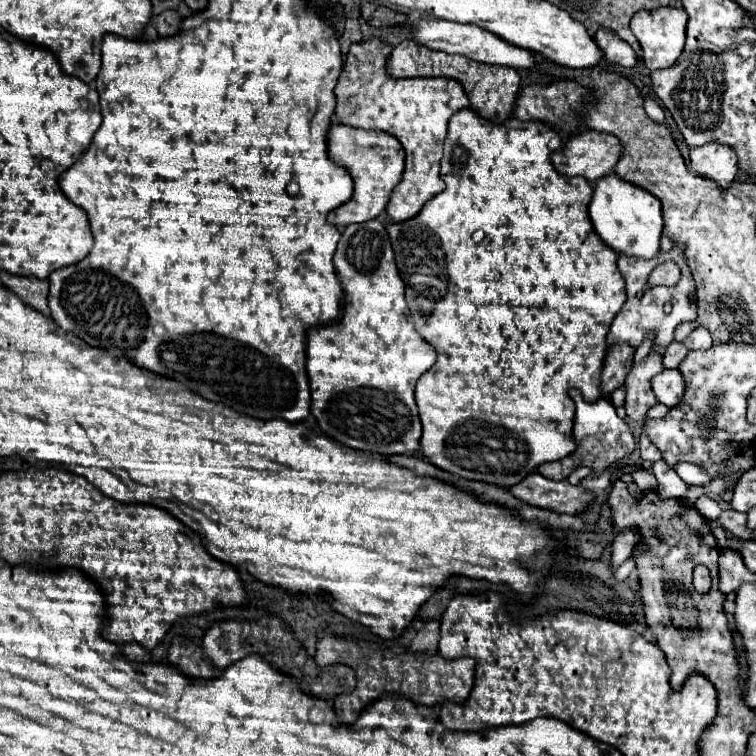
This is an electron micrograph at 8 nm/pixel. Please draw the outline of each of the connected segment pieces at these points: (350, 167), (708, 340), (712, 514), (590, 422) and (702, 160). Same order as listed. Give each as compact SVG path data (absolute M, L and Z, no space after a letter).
M332 123L328 131L328 157L344 167L352 181L354 181L354 193L352 199L338 209L328 213L328 223L336 227L346 227L352 223L364 223L368 219L376 219L390 199L392 189L400 183L402 171L404 171L404 149L398 143L396 137L388 133L376 133L376 131L364 131L364 129L352 129L348 125Z
M696 327L682 343L688 349L710 349L712 347L712 335L706 327Z
M700 497L698 501L696 501L696 509L706 517L706 519L716 519L718 517L718 513L720 513L720 507L718 507L718 503L716 501L712 501L710 497Z
M598 399L596 403L586 403L586 401L576 403L574 437L576 437L578 449L572 455L568 455L566 459L562 459L558 463L544 463L538 467L538 471L544 477L562 481L562 479L568 479L568 475L576 467L590 467L594 471L602 471L610 465L620 463L624 457L628 457L634 451L634 435L632 435L628 423L616 415L616 409L612 407L612 403L608 399Z
M708 143L690 149L690 165L698 175L718 183L720 189L728 189L738 173L736 153L732 151L732 147L720 143Z

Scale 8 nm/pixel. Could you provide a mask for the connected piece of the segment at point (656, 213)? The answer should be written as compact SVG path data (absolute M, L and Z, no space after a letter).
M614 173L596 181L594 195L588 207L594 231L604 243L608 243L616 253L652 259L660 251L662 235L662 205L648 191L618 179Z

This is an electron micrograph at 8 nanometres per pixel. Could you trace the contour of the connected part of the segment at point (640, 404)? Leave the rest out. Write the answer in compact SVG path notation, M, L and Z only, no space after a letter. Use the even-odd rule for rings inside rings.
M650 351L640 363L632 367L626 377L626 415L632 421L644 421L646 411L656 405L656 395L652 393L650 379L664 369L662 353Z

